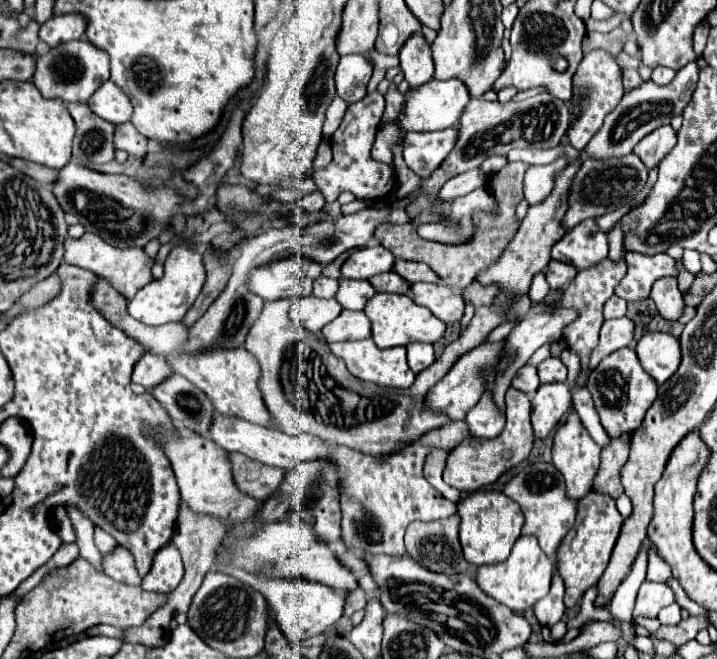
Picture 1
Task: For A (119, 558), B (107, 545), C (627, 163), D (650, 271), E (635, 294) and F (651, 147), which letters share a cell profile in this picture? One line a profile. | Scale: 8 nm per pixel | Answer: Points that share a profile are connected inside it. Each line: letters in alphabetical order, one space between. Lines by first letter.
A
B
C
D E
F

